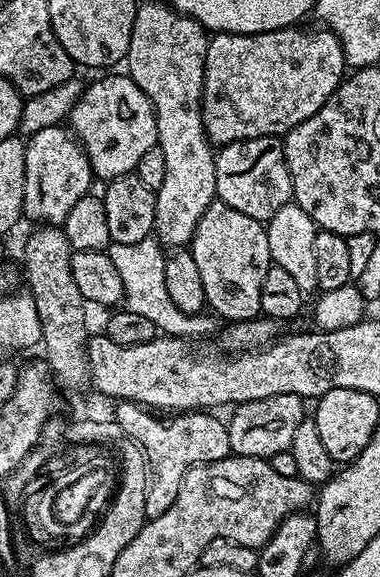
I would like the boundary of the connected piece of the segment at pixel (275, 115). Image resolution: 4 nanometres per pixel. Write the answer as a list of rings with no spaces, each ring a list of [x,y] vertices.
[[[290,27],[266,33],[213,33],[209,38],[201,114],[203,127],[214,147],[246,141],[252,137],[281,137],[299,123],[311,119],[331,99],[347,76],[343,47],[324,27]]]

